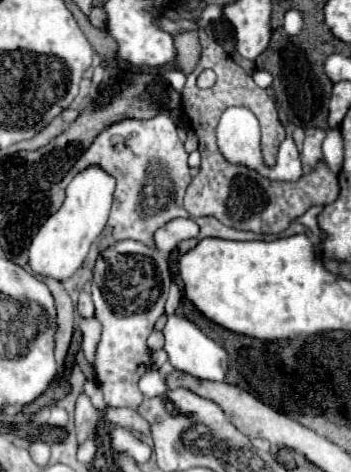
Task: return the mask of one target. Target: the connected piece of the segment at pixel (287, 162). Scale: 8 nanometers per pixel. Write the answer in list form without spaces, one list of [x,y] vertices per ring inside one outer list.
[[[287,135],[285,141],[281,143],[275,167],[255,167],[255,171],[267,179],[297,181],[303,175],[303,171],[301,171],[301,159],[299,159],[299,151],[295,147],[293,137]]]

